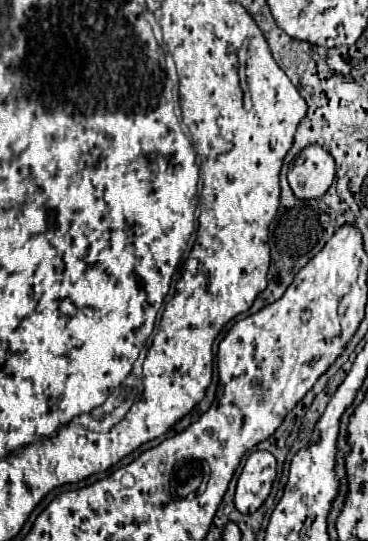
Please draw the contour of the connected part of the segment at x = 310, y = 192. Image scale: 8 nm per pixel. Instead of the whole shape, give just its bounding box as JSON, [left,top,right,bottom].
[287,145,335,199]

